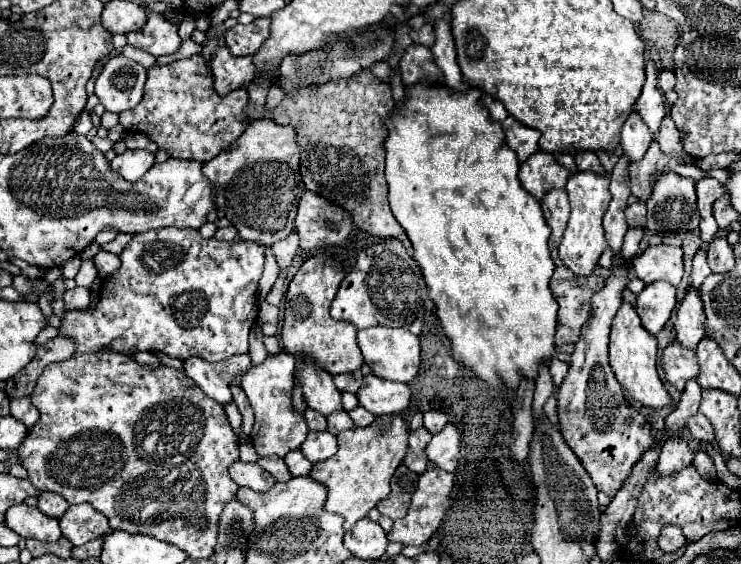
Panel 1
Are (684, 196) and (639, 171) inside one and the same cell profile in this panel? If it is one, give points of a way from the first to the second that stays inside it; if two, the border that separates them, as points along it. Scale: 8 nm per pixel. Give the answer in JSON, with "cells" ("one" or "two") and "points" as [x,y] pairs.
{"cells":"two","points":[[646,203],[652,197],[654,184],[665,173],[675,172],[679,176],[691,178],[695,181]]}

